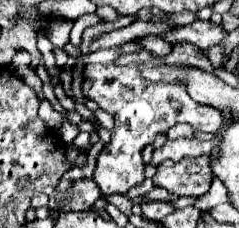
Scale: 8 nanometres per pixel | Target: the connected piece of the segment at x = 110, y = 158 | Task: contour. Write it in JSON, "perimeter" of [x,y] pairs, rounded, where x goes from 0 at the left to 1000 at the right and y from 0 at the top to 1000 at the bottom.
{"perimeter":[[[473,285],[456,303],[439,294],[439,311],[356,311],[356,325],[372,346],[347,364],[347,417],[389,434],[414,478],[448,487],[481,522],[464,618],[414,671],[406,732],[389,750],[389,794],[423,829],[431,864],[531,855],[548,820],[598,803],[607,724],[590,706],[590,654],[632,636],[665,583],[699,583],[741,539],[791,539],[816,575],[858,583],[908,583],[925,566],[925,487],[816,452],[782,399],[766,399],[766,364],[615,364],[607,346],[582,346],[548,285]]]}

